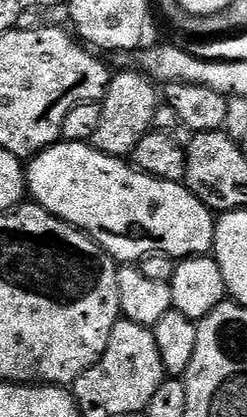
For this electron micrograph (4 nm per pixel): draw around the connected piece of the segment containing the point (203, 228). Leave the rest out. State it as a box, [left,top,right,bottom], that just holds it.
[26,141,216,265]

